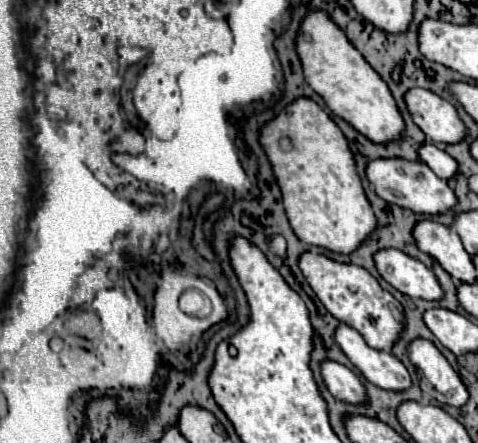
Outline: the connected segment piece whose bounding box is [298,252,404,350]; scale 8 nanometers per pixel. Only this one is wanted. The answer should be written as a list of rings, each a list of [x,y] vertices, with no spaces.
[[[304,252],[298,258],[298,266],[308,280],[310,288],[318,296],[318,300],[326,306],[326,310],[338,318],[340,322],[356,328],[368,346],[378,350],[390,350],[392,342],[398,338],[398,332],[404,326],[404,314],[400,302],[386,292],[378,280],[364,268],[354,264],[342,264],[336,260],[330,260],[322,254]]]

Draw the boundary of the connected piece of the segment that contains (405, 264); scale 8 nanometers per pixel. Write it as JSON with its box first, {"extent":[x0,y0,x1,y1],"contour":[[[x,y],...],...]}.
{"extent":[374,248,442,300],"contour":[[[382,248],[374,254],[374,264],[380,276],[402,294],[424,300],[442,298],[442,288],[434,272],[426,268],[420,260],[404,254],[402,250]]]}

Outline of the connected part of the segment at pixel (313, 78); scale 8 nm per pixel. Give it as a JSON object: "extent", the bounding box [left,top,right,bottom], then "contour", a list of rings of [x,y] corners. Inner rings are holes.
{"extent":[296,10,404,142],"contour":[[[308,10],[298,30],[296,52],[300,56],[306,82],[316,94],[322,96],[326,106],[336,116],[344,118],[372,142],[388,142],[400,136],[404,122],[388,86],[352,46],[342,28],[334,20],[330,20],[328,12]]]}

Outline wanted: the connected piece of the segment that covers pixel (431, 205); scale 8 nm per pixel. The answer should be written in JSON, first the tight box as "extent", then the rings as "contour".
{"extent":[366,158,456,214],"contour":[[[376,158],[366,166],[366,178],[382,200],[420,214],[446,212],[456,204],[456,196],[448,188],[446,180],[438,178],[424,162],[412,162],[404,158]]]}

